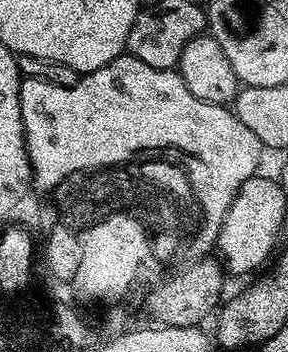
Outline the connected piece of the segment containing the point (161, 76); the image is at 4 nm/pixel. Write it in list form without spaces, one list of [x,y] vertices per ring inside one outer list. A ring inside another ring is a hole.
[[[126,52],[120,54],[118,58],[114,58],[109,64],[105,64],[105,68],[97,68],[91,74],[82,75],[79,82],[72,86],[58,86],[40,78],[24,77],[19,84],[19,100],[21,102],[21,120],[25,132],[27,157],[31,161],[33,182],[36,187],[56,181],[70,170],[78,170],[83,166],[95,167],[102,162],[116,162],[118,159],[128,158],[131,154],[167,154],[167,158],[181,158],[181,161],[187,165],[187,170],[191,170],[191,182],[195,182],[198,202],[202,203],[203,211],[206,211],[206,219],[208,220],[206,237],[211,240],[218,239],[219,226],[225,220],[225,212],[229,212],[241,184],[245,180],[256,177],[258,171],[255,169],[259,166],[259,153],[261,153],[259,141],[257,136],[253,136],[253,132],[249,132],[249,128],[245,128],[245,124],[241,124],[241,120],[235,114],[234,109],[227,106],[218,106],[205,100],[197,100],[197,96],[193,96],[193,92],[189,92],[189,88],[185,88],[185,80],[179,74],[178,69],[158,70],[157,68],[149,68],[149,64],[144,64],[141,59]]]

